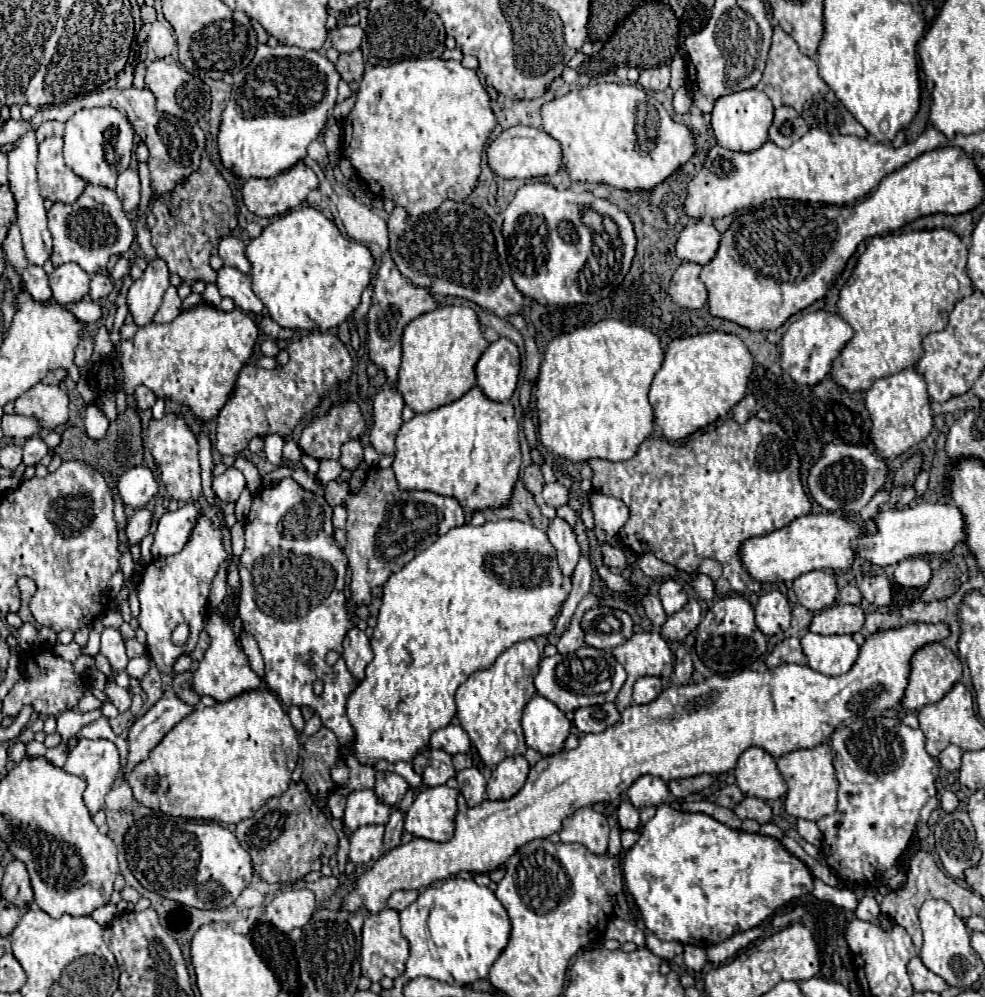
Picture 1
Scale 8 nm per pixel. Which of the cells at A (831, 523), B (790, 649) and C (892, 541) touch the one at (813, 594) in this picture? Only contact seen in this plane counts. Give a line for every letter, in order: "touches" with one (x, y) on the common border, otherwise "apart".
A: touches (814, 569)
B: apart
C: apart

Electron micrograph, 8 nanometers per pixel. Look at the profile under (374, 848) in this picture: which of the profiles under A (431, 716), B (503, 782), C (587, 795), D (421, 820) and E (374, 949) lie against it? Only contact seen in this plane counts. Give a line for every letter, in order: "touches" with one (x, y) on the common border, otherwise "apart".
A: apart
B: apart
C: touches (376, 859)
D: apart
E: apart

